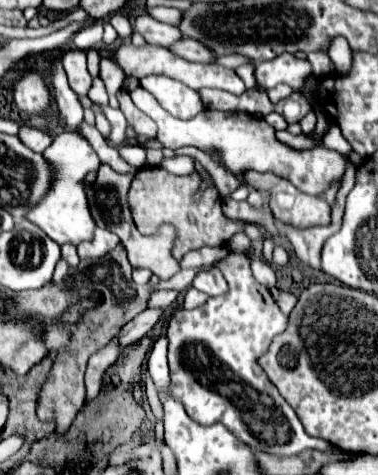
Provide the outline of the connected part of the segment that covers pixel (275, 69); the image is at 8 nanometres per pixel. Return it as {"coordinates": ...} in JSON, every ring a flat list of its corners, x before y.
{"coordinates":[[281,54,273,60,261,62,255,68,259,88,273,88,281,82,289,84,293,90,299,90,309,76,313,76,307,60,299,60,293,54]]}

